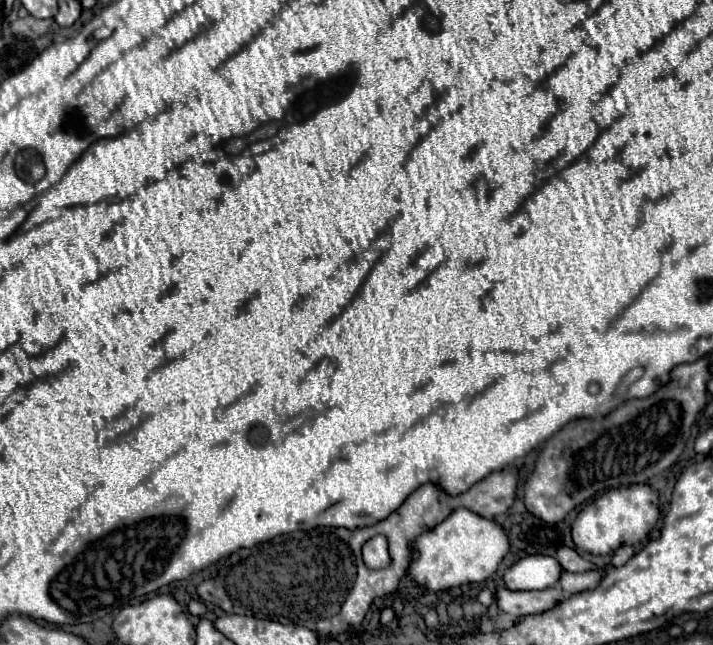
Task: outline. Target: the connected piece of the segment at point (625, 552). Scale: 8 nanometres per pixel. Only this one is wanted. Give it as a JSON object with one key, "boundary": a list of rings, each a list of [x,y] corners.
{"boundary":[[[622,545],[613,553],[612,565],[620,567],[624,565],[633,555],[633,548],[631,546]]]}

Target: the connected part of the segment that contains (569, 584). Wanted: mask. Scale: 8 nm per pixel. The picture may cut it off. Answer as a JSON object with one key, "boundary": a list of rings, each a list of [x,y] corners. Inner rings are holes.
{"boundary":[[[603,569],[585,571],[585,573],[563,573],[559,585],[567,595],[575,595],[595,589],[601,583],[601,579],[603,579]]]}

